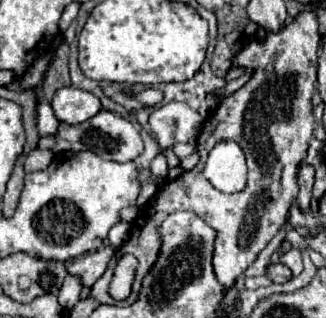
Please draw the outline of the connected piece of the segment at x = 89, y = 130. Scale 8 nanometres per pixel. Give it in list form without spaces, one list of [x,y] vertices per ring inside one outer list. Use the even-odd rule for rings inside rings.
[[[98,111],[94,117],[90,117],[84,123],[78,125],[70,125],[70,123],[60,123],[58,133],[56,133],[56,145],[54,145],[54,153],[62,153],[62,151],[94,151],[96,155],[110,159],[110,161],[134,161],[140,153],[142,153],[142,137],[140,133],[134,129],[134,125],[120,117],[114,115],[112,111]]]

